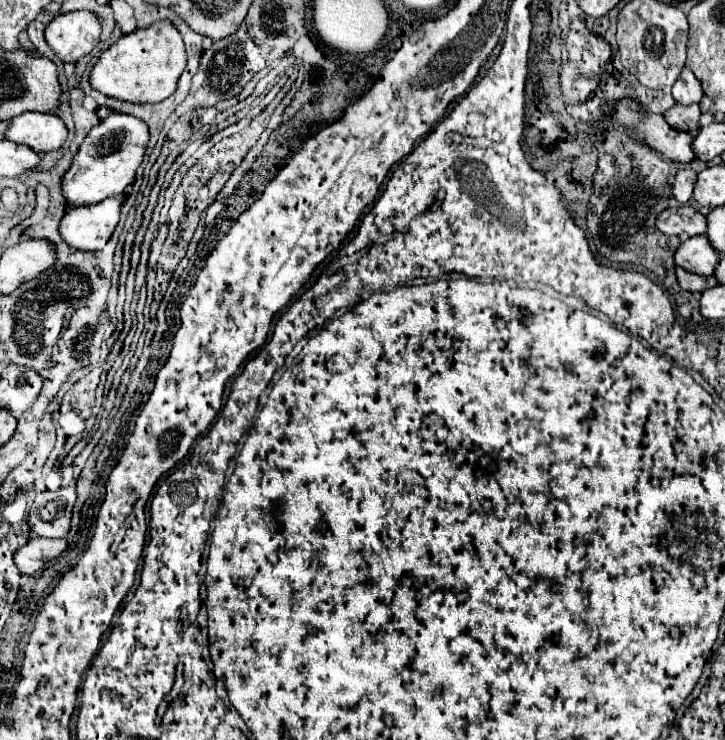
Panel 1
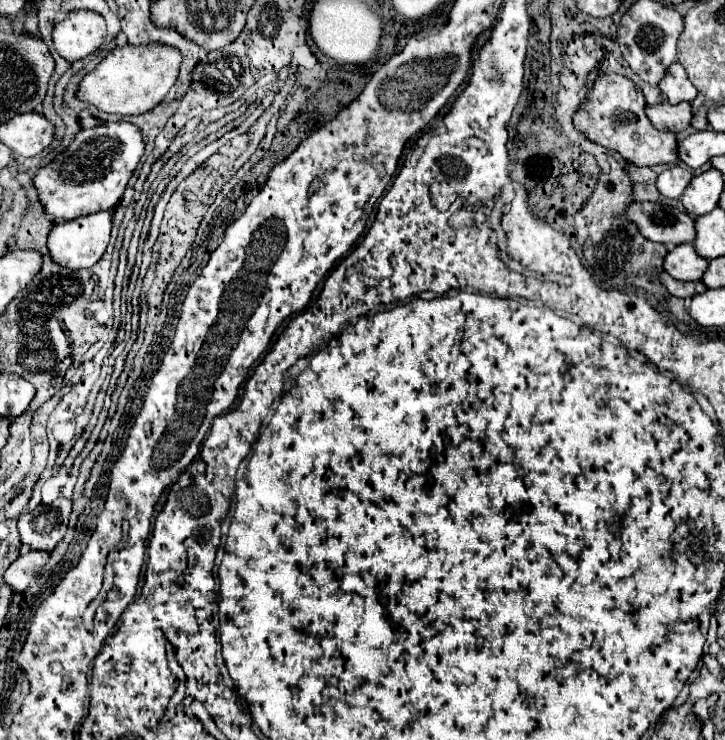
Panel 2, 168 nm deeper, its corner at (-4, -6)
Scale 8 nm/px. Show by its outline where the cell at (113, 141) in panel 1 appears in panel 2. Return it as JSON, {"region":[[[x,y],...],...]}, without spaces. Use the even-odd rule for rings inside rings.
{"region":[[[126,120],[104,122],[96,128],[82,130],[64,154],[36,172],[34,184],[44,210],[52,218],[64,220],[74,220],[100,210],[112,210],[120,204],[126,184],[144,154],[144,146],[140,128]]]}

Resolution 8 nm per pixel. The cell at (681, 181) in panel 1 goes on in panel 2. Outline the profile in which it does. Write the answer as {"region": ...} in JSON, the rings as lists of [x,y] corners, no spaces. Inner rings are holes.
{"region":[[[670,166],[668,170],[664,170],[658,176],[656,188],[660,190],[662,196],[672,198],[672,200],[680,200],[680,196],[684,194],[684,188],[688,188],[690,180],[692,180],[692,172],[688,168]]]}

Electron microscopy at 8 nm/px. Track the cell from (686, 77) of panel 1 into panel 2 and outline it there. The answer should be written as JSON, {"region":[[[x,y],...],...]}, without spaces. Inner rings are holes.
{"region":[[[674,62],[668,68],[668,74],[664,76],[664,80],[660,82],[660,90],[664,92],[666,100],[670,104],[680,104],[680,102],[692,102],[698,96],[698,90],[694,88],[694,84],[688,80],[688,74],[684,72],[684,68]]]}

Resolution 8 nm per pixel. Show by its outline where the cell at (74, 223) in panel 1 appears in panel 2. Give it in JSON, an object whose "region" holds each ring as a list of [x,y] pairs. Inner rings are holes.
{"region":[[[94,212],[92,216],[82,216],[82,218],[68,220],[68,222],[58,222],[50,230],[50,236],[48,236],[50,256],[60,266],[70,268],[70,270],[90,268],[106,252],[108,242],[110,242],[110,232],[112,232],[112,216],[110,216],[110,212]]]}

